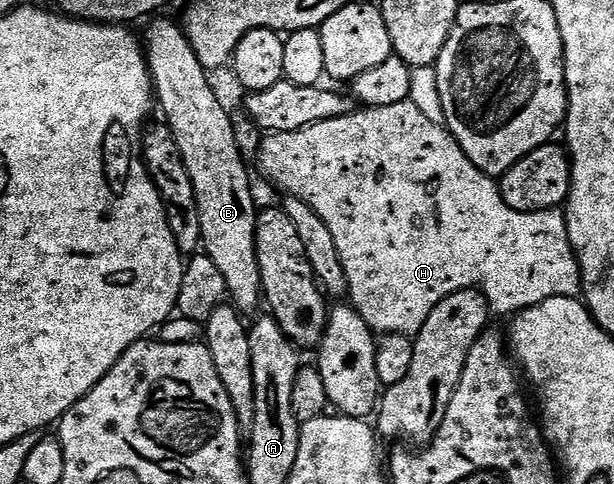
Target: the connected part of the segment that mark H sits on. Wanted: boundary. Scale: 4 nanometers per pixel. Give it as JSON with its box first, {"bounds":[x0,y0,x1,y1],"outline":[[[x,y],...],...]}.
{"bounds":[258,99,582,337],"outline":[[[411,99],[398,102],[394,106],[382,106],[381,108],[365,108],[352,113],[351,116],[342,118],[330,118],[326,122],[318,122],[309,128],[294,130],[293,132],[273,132],[265,135],[260,142],[260,154],[258,165],[264,171],[264,176],[276,188],[281,188],[284,194],[298,198],[306,202],[326,222],[334,242],[338,246],[338,258],[342,258],[342,270],[346,270],[346,282],[348,283],[347,299],[353,308],[370,326],[376,334],[402,334],[415,337],[422,330],[426,318],[450,294],[467,288],[480,288],[488,300],[489,309],[500,316],[511,317],[519,314],[526,308],[532,308],[536,304],[546,302],[555,296],[579,297],[582,292],[580,283],[580,267],[576,261],[576,252],[570,246],[568,237],[568,221],[563,211],[551,208],[545,212],[519,212],[506,202],[500,193],[499,183],[493,177],[485,174],[462,150],[460,143],[454,139],[443,123],[431,120],[418,105],[412,104]]]}

